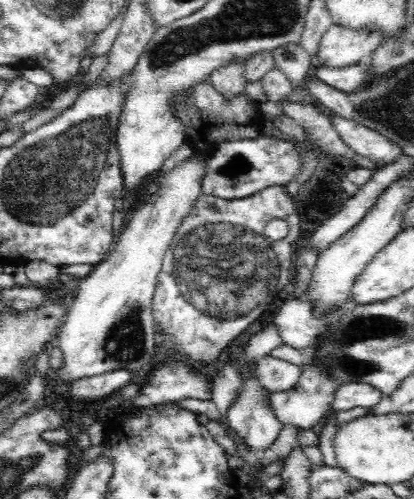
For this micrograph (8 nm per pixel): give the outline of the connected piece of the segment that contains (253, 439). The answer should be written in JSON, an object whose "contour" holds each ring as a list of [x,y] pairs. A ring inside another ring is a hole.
{"contour":[[[244,349],[240,356],[230,363],[240,375],[242,386],[239,395],[237,395],[237,398],[229,407],[226,414],[229,426],[239,434],[239,437],[243,439],[243,443],[247,443],[247,447],[251,447],[253,451],[267,449],[277,439],[277,434],[282,429],[281,422],[277,420],[277,416],[271,410],[269,397],[273,397],[272,393],[259,384],[257,362],[259,361],[249,362],[245,358]],[[233,362],[236,363],[235,366],[233,366]]]}

